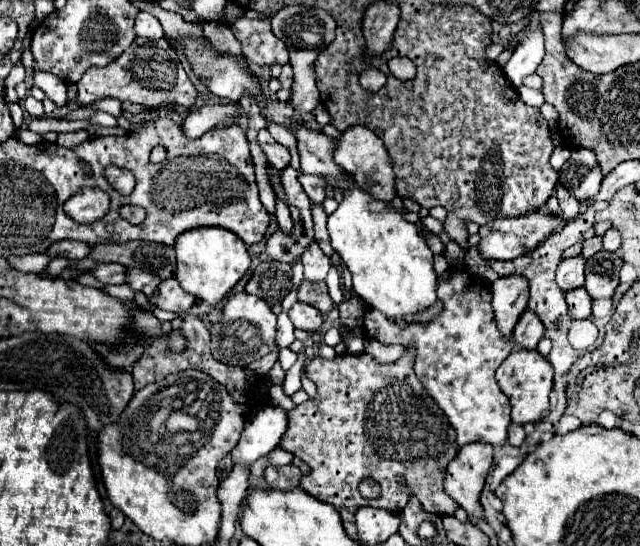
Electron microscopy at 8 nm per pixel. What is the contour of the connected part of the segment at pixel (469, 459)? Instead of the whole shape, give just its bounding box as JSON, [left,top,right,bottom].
[445,442,493,518]

